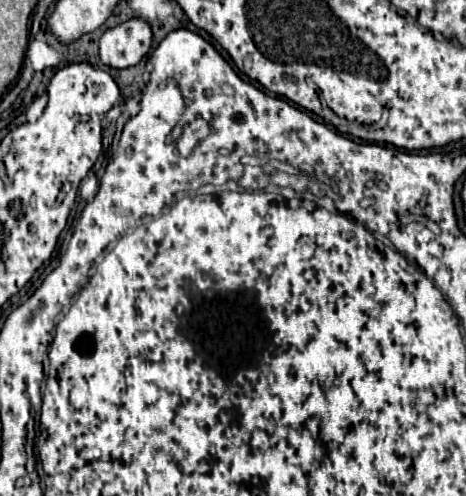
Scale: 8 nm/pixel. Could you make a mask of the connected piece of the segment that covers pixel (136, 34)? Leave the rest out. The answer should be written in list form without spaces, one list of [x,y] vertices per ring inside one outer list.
[[[130,19],[108,29],[100,37],[100,61],[114,69],[126,69],[150,51],[152,29],[144,19]]]

